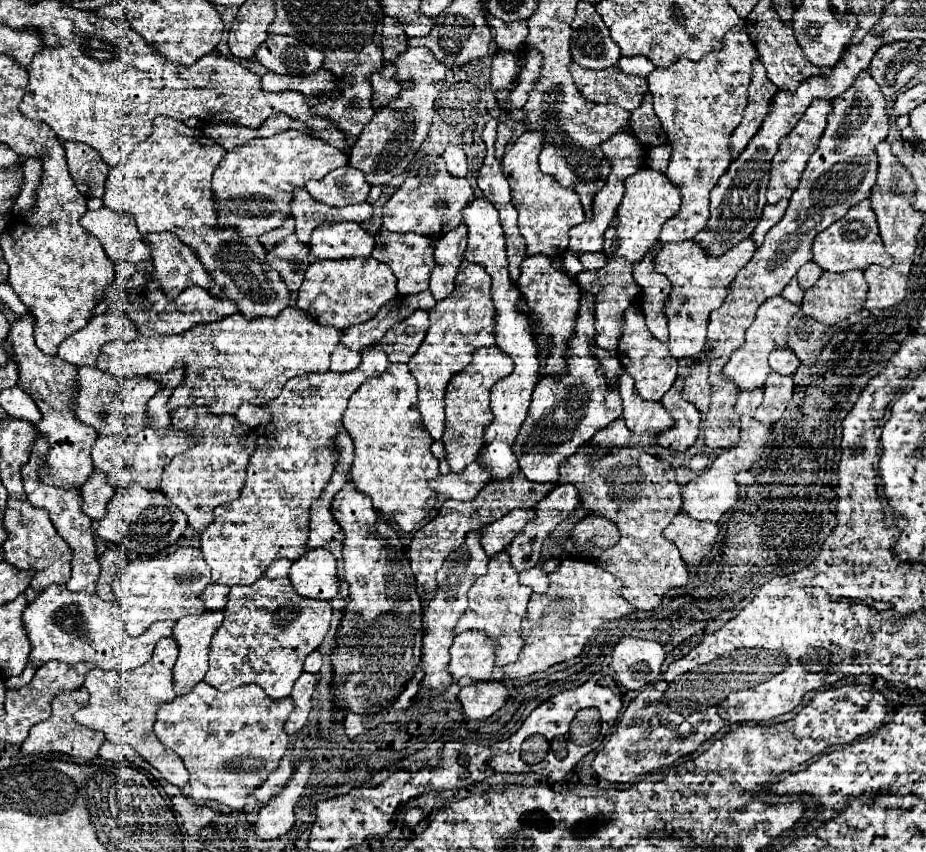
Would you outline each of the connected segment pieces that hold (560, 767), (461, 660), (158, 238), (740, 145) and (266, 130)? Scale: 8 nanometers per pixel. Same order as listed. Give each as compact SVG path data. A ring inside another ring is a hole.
M568 736L564 740L552 742L550 752L546 756L544 762L530 766L530 772L536 774L544 774L548 778L552 778L554 782L562 782L566 778L568 772L572 772L572 768L592 750L596 750L596 744L588 746L588 748L578 748Z
M476 630L458 634L450 648L450 656L448 672L454 682L460 682L462 678L470 678L474 682L490 680L494 668L494 644L486 634Z
M152 232L144 238L152 248L154 280L168 298L178 298L178 294L190 284L210 288L210 274L206 274L204 266L200 266L198 256L186 244L178 242L176 234Z
M760 60L754 62L752 70L752 82L750 82L750 96L748 106L744 110L744 118L740 126L734 130L730 142L732 142L732 154L738 156L748 146L748 142L754 138L754 134L760 130L764 116L770 112L772 100L778 94L778 88L766 78L766 70Z
M278 112L276 116L270 116L260 128L258 128L258 134L262 136L270 136L270 134L278 134L278 132L282 132L282 130L298 130L298 132L304 132L304 134L310 134L310 128L304 124L304 122L300 122L300 120L294 120L294 118L290 118L288 114L282 114L282 112Z

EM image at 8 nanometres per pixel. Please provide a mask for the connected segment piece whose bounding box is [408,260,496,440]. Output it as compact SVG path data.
M462 262L454 292L438 302L430 312L430 330L420 344L418 352L410 358L408 366L418 382L418 410L424 428L434 440L444 434L444 394L450 378L470 364L472 354L482 346L494 346L494 304L490 298L490 276L484 272L482 264Z

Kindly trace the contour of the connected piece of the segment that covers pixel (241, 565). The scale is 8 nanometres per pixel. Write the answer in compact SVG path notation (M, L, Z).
M374 346L362 350L362 362L358 370L352 370L350 374L304 374L294 380L290 380L278 398L268 402L264 408L272 412L272 422L258 428L258 446L250 458L250 464L246 468L246 482L242 486L240 498L236 498L230 504L218 506L214 510L214 522L208 530L204 530L204 540L200 536L202 554L204 560L212 568L212 582L224 584L224 586L244 586L250 582L256 582L262 572L278 558L298 560L306 554L306 534L308 534L308 522L310 522L310 504L322 494L324 486L328 484L332 472L334 472L334 460L336 460L336 448L334 438L338 432L338 426L342 424L342 412L348 406L350 396L372 376L382 374L390 366L388 356L380 354Z

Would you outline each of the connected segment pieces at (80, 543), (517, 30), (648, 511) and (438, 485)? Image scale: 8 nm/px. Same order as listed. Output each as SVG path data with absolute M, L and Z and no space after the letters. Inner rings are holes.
M38 436L38 440L34 442L34 448L32 448L30 462L22 468L24 492L26 492L28 502L32 506L46 508L50 512L50 520L52 520L56 532L72 548L72 578L66 582L66 588L72 590L72 592L96 594L96 580L98 580L98 574L100 574L100 564L98 564L98 556L96 556L96 542L94 542L94 536L92 536L92 520L86 518L86 514L82 514L82 510L80 510L80 506L82 506L80 490L60 490L60 488L54 488L54 486L40 482L38 468L42 466L44 456L46 456L46 438Z
M486 14L486 20L490 22L490 30L492 36L496 40L496 46L500 50L508 50L508 52L516 52L520 46L524 46L524 40L528 36L528 24L524 22L512 22L506 24L498 18L492 18L490 14Z
M586 442L580 446L580 452L562 462L558 484L574 484L582 508L614 522L620 528L620 540L614 544L614 552L594 546L592 542L578 548L570 538L566 538L560 548L566 556L598 564L602 570L618 576L624 584L626 600L638 610L654 610L670 590L684 588L690 580L676 546L662 538L662 530L682 506L682 486L676 482L676 470L662 458L640 448L626 446L606 450L598 462L590 462L590 454L594 454L594 448Z
M472 462L462 474L446 474L438 476L430 482L430 488L438 494L454 500L472 500L476 494L490 482L490 470L480 462Z

